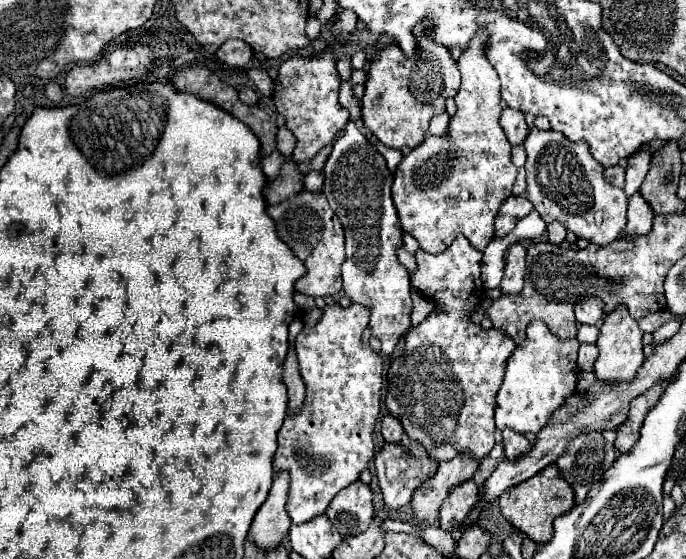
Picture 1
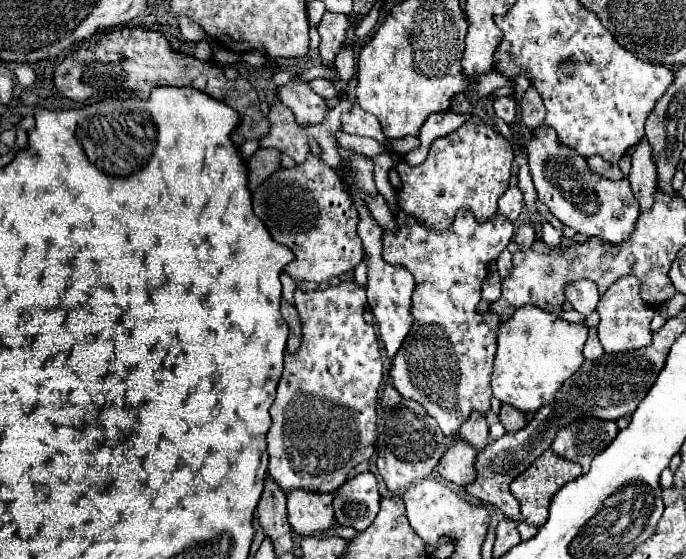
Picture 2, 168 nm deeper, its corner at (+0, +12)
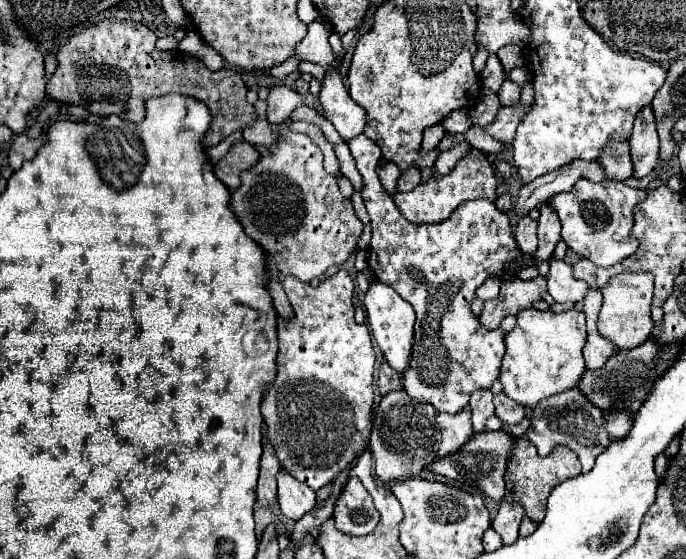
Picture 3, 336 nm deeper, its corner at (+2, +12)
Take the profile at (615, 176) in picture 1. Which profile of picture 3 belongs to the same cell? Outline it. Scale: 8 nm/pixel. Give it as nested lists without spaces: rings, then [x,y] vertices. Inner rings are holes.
[[[574,160],[554,172],[538,176],[530,184],[524,184],[516,198],[514,210],[520,216],[526,216],[532,208],[536,208],[540,202],[546,202],[550,196],[568,192],[580,178],[602,182],[606,180],[606,172],[602,172],[602,164],[596,164],[596,160]]]

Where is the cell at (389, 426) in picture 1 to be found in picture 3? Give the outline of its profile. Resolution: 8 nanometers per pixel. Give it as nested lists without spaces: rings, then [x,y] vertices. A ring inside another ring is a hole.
[[[386,362],[380,366],[380,372],[378,372],[378,390],[380,390],[380,396],[386,396],[392,390],[402,390],[400,372],[390,368]]]

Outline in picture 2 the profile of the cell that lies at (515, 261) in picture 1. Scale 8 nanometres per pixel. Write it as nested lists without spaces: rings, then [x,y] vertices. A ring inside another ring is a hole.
[[[522,224],[518,230],[516,230],[516,236],[514,236],[514,242],[521,248],[530,248],[536,240],[536,232],[530,224]]]

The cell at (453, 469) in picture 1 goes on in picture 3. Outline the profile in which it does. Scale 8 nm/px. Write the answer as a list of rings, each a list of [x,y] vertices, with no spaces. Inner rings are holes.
[[[478,390],[470,398],[470,410],[472,410],[472,428],[474,432],[482,432],[486,428],[486,420],[494,414],[492,404],[492,392],[490,390]]]

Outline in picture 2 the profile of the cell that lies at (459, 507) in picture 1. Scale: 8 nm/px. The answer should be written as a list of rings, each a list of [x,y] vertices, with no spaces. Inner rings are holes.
[[[454,434],[436,470],[450,484],[466,486],[474,478],[474,458],[476,458],[476,450],[458,434]]]

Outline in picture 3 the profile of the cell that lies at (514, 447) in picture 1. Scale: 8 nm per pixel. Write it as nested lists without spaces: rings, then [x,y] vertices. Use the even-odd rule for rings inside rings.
[[[504,394],[494,396],[494,406],[496,406],[496,416],[498,416],[504,424],[508,424],[508,426],[520,424],[520,422],[524,420],[524,416],[526,416],[524,406],[516,404],[514,400],[506,398]]]

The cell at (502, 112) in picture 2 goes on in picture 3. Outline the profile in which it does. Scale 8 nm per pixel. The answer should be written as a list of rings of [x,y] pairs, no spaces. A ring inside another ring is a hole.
[[[504,80],[502,88],[498,90],[498,98],[502,106],[514,106],[520,100],[520,86],[516,86],[512,80]]]

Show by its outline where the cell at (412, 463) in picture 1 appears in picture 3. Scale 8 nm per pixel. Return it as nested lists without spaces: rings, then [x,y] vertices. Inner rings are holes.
[[[404,390],[386,394],[374,416],[374,428],[370,438],[370,452],[374,456],[374,470],[382,482],[400,482],[406,478],[414,478],[428,464],[436,460],[438,446],[438,424],[436,412],[430,404],[416,402],[408,398]]]

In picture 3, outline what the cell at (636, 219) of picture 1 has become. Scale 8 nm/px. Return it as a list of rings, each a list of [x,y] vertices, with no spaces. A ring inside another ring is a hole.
[[[646,106],[636,122],[630,136],[630,156],[634,164],[634,178],[648,176],[658,164],[658,132],[650,106]]]

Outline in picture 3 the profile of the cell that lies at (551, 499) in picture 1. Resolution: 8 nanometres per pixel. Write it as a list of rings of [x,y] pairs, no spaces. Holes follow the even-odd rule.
[[[520,438],[516,444],[518,446],[514,448],[514,454],[510,456],[508,470],[506,470],[506,476],[504,476],[504,480],[506,480],[506,500],[510,500],[512,504],[520,504],[530,520],[542,522],[548,494],[562,480],[578,476],[580,474],[580,462],[578,462],[578,456],[566,446],[558,446],[546,458],[542,458],[542,456],[538,456],[536,448],[526,438]]]

